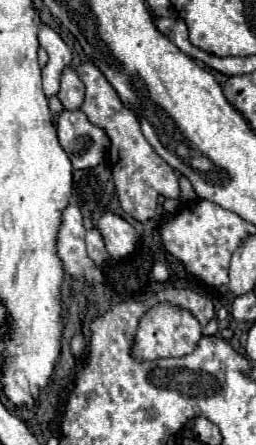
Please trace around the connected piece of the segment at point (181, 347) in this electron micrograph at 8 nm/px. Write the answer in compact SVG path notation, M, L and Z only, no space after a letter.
M159 302L151 310L145 312L141 318L135 336L133 336L133 346L131 354L139 362L153 362L159 358L179 358L185 354L191 354L197 348L197 342L203 336L203 326L199 320L187 310L187 308L177 308L171 302Z

